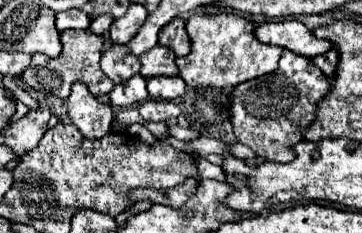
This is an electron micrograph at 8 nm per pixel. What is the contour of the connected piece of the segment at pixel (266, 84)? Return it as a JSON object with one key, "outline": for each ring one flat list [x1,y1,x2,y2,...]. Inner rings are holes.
{"outline":[[284,49,278,71,236,85,232,127,238,141,254,149,258,157,266,161,290,163,294,159,292,147,304,139,302,131,310,127,310,123,314,123,318,101,328,95,330,87,330,77,326,77,312,63,312,59]]}

